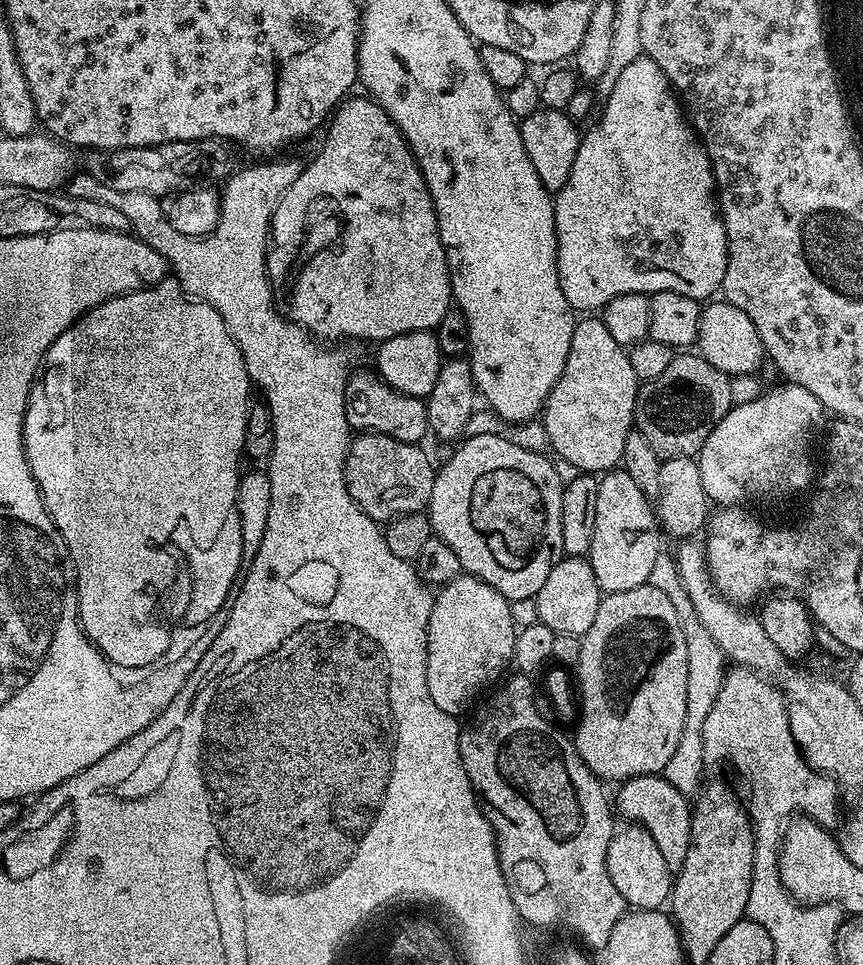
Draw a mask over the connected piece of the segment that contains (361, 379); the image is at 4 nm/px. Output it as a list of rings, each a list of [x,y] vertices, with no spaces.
[[[353,371],[348,378],[344,391],[344,405],[348,427],[363,430],[365,433],[380,433],[404,443],[419,445],[424,435],[429,435],[425,401],[418,396],[407,396],[394,390],[385,380],[380,379],[375,371]]]

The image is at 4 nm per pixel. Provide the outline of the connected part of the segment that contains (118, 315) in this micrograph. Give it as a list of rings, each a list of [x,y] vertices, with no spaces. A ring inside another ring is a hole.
[[[165,278],[159,280],[154,286],[149,288],[138,288],[135,292],[127,292],[124,296],[115,296],[110,298],[106,302],[102,302],[98,306],[94,306],[84,316],[80,317],[71,324],[68,329],[62,334],[58,334],[58,338],[54,338],[54,342],[50,346],[50,350],[46,350],[44,355],[44,362],[42,365],[42,375],[39,377],[38,386],[33,387],[32,393],[28,396],[28,405],[26,406],[26,414],[24,415],[24,456],[28,459],[28,465],[32,471],[32,477],[36,480],[36,485],[40,488],[40,497],[44,500],[46,510],[50,514],[50,518],[54,522],[56,529],[62,534],[62,538],[66,542],[68,547],[68,558],[72,561],[72,566],[76,570],[76,611],[80,617],[80,626],[87,639],[91,642],[92,646],[100,652],[100,654],[111,663],[116,664],[119,660],[124,660],[124,654],[114,654],[114,622],[108,622],[108,630],[104,630],[104,600],[114,600],[114,588],[122,588],[122,580],[124,584],[132,582],[122,578],[124,576],[130,576],[130,574],[136,574],[136,566],[138,562],[146,562],[146,568],[148,568],[148,544],[150,540],[162,540],[164,534],[168,534],[168,530],[180,530],[180,524],[188,524],[190,522],[190,516],[200,516],[200,534],[204,534],[204,544],[202,548],[210,546],[210,542],[214,540],[228,508],[230,508],[230,502],[236,502],[236,491],[240,485],[240,478],[242,475],[242,467],[240,468],[240,456],[244,452],[244,439],[246,438],[246,426],[248,425],[248,410],[250,407],[250,401],[248,401],[248,388],[250,389],[250,381],[248,379],[248,371],[244,365],[244,359],[242,354],[238,350],[238,346],[234,342],[234,338],[226,330],[224,325],[224,319],[222,314],[218,314],[218,310],[214,310],[209,304],[202,304],[199,302],[188,302],[192,304],[184,304],[186,301],[186,293],[184,287],[180,284],[180,281],[175,278]]]

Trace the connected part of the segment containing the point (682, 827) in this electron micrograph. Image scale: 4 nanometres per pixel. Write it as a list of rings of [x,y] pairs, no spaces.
[[[663,775],[633,776],[631,780],[623,781],[619,785],[615,803],[618,812],[625,817],[625,821],[639,824],[645,828],[658,842],[658,850],[662,850],[662,858],[666,858],[666,866],[673,874],[680,871],[682,862],[686,862],[686,850],[690,850],[690,830],[692,829],[693,809],[688,809],[689,797],[684,796],[670,782],[664,780]]]

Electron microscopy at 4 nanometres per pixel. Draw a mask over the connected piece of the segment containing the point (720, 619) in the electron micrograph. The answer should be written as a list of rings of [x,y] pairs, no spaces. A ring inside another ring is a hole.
[[[692,538],[685,539],[674,551],[674,559],[678,566],[678,574],[682,578],[682,586],[686,588],[686,594],[690,594],[690,602],[694,604],[694,614],[698,614],[698,622],[706,626],[710,638],[718,642],[725,657],[733,665],[747,666],[753,670],[763,669],[763,664],[785,663],[786,657],[780,653],[778,646],[766,638],[766,630],[762,630],[759,615],[743,612],[736,604],[731,604],[718,591],[710,571],[710,565],[703,543],[695,544]]]

